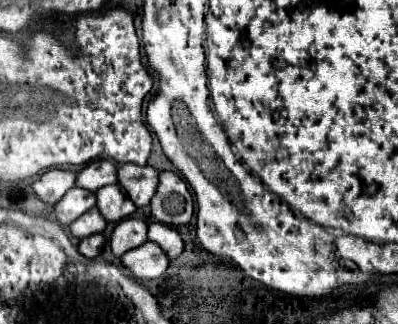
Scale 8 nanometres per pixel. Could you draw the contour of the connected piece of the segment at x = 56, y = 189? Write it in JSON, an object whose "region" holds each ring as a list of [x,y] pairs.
{"region":[[[48,170],[32,184],[32,190],[36,198],[42,200],[44,204],[56,204],[68,192],[68,188],[72,188],[72,182],[76,182],[74,172]]]}

